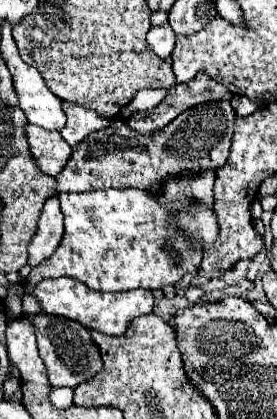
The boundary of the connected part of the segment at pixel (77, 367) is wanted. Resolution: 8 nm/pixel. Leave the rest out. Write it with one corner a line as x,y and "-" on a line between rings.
45,312
25,314
25,318
35,328
39,354
47,366
47,376
49,376
51,386
75,388
75,386
91,380
97,372
101,372
101,368
103,368
101,352
97,350
97,344
91,340
91,332
85,326
77,324
75,320
63,318
63,316
49,316

